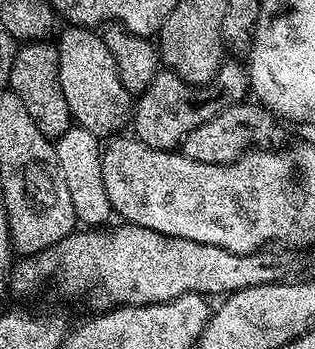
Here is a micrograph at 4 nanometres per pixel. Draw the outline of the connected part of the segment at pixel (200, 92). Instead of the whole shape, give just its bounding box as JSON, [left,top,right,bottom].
[132,61,250,150]

